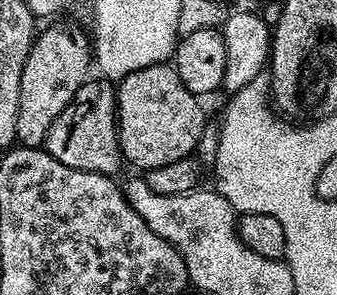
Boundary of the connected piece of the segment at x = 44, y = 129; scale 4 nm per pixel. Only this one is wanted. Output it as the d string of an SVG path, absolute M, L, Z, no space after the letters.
M48 27L39 32L32 42L26 69L22 69L22 97L18 97L18 129L16 143L22 147L45 146L50 125L58 121L58 113L70 105L74 93L90 78L88 66L94 63L89 36L72 27Z

